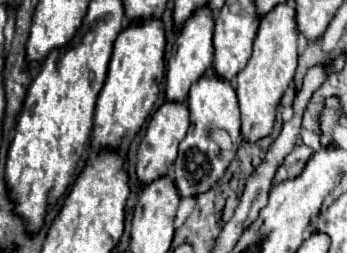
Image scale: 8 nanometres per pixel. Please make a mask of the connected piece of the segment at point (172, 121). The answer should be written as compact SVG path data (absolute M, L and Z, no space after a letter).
M166 101L150 119L144 139L140 141L138 147L138 161L136 161L136 177L138 177L138 185L150 185L152 181L164 177L164 173L170 171L176 153L178 153L178 145L184 139L184 133L188 131L188 105L186 103L170 103Z

